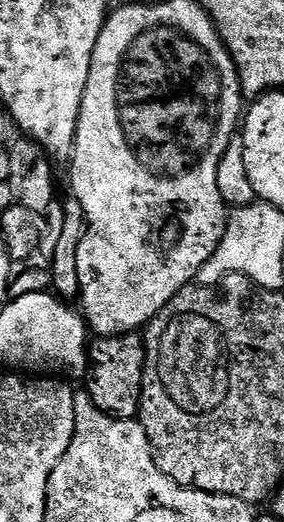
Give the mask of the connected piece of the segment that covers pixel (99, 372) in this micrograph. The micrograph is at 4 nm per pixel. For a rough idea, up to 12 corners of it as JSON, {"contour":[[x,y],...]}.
{"contour":[[97,337],[84,391],[104,414],[135,419],[146,342]]}

